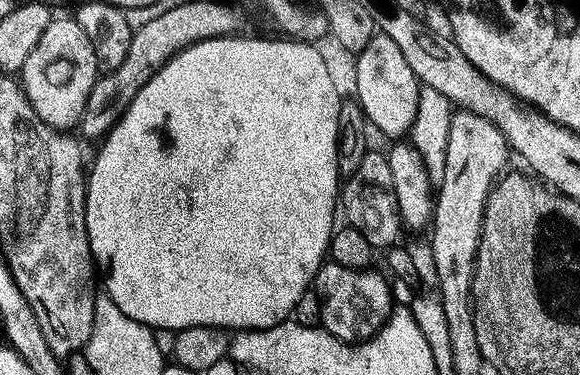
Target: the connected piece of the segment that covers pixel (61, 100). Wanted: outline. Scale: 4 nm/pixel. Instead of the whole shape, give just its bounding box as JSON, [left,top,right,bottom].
[19,17,98,129]

